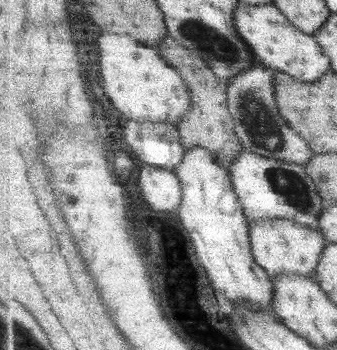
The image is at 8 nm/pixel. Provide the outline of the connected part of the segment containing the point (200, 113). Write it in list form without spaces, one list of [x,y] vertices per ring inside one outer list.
[[[173,36],[163,37],[157,48],[163,58],[181,73],[189,88],[191,107],[177,125],[181,143],[186,149],[197,146],[209,148],[216,157],[216,162],[228,169],[245,149],[235,133],[234,119],[228,108],[227,85],[213,73],[201,56],[179,43]]]

